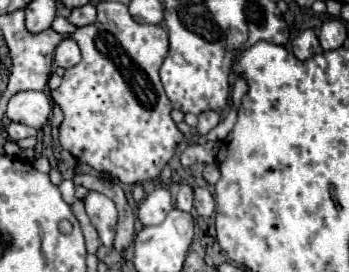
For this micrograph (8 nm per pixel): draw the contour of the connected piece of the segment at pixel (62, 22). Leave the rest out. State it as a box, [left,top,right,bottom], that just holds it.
[52,16,76,36]

